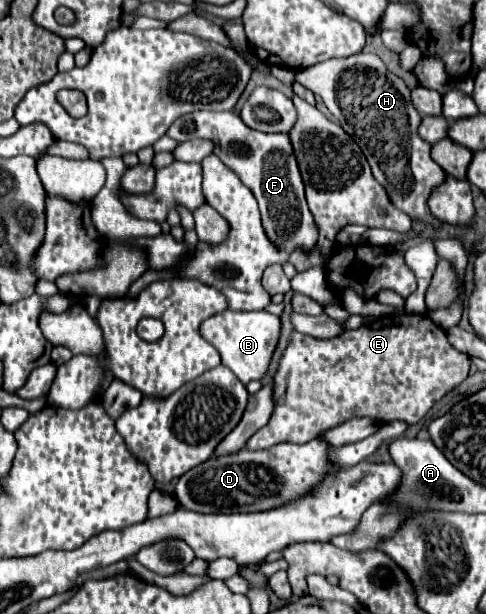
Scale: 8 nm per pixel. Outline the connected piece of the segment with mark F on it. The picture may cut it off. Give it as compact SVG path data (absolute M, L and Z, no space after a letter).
M194 111L174 121L172 127L168 129L168 137L176 141L202 137L202 139L212 139L216 143L214 153L240 177L240 181L246 187L252 189L260 205L264 233L278 251L290 257L298 249L308 253L316 245L318 231L306 203L304 181L288 133L270 135L270 133L254 131L246 127L234 111L222 111L222 113Z

